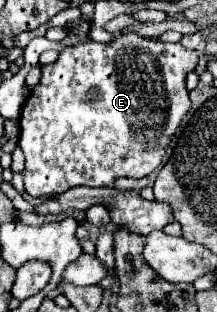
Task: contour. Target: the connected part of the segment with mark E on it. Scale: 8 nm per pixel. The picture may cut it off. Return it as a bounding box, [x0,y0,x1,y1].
[18,32,198,196]

